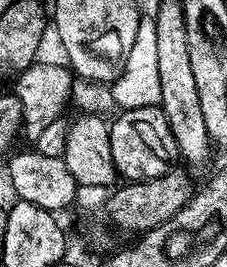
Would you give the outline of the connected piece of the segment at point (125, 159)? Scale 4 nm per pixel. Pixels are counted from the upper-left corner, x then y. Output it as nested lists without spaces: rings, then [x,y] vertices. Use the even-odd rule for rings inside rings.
[[[143,107],[142,109],[121,110],[120,116],[111,120],[110,153],[114,157],[116,174],[121,180],[141,183],[154,177],[162,177],[173,170],[177,162],[178,152],[174,133],[170,133],[170,125],[159,107]]]

